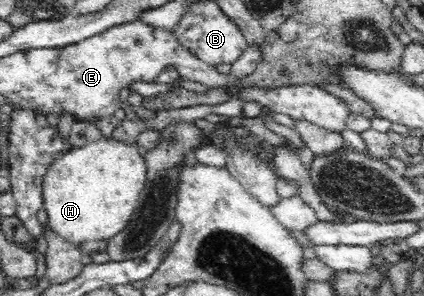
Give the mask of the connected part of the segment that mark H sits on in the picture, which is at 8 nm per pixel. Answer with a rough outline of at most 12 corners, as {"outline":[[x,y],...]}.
{"outline":[[102,137],[42,182],[49,229],[77,247],[127,228],[145,153]]}

